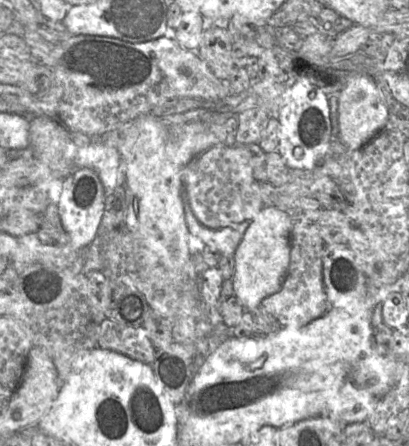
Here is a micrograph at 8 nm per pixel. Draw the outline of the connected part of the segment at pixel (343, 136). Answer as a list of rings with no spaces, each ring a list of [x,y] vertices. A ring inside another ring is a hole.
[[[365,72],[350,73],[338,95],[339,139],[348,150],[358,150],[386,128],[390,111],[375,80]]]

